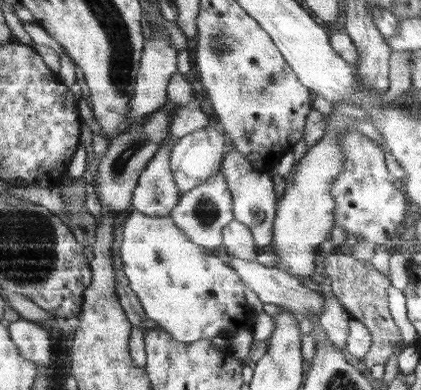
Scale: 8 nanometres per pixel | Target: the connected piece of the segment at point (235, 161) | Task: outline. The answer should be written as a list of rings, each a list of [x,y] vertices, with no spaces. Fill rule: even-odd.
[[[234,147],[223,157],[220,171],[224,174],[225,184],[232,193],[232,215],[247,225],[252,231],[253,240],[260,249],[266,249],[272,239],[271,225],[274,219],[276,198],[273,182],[268,172],[260,173],[253,164]]]

